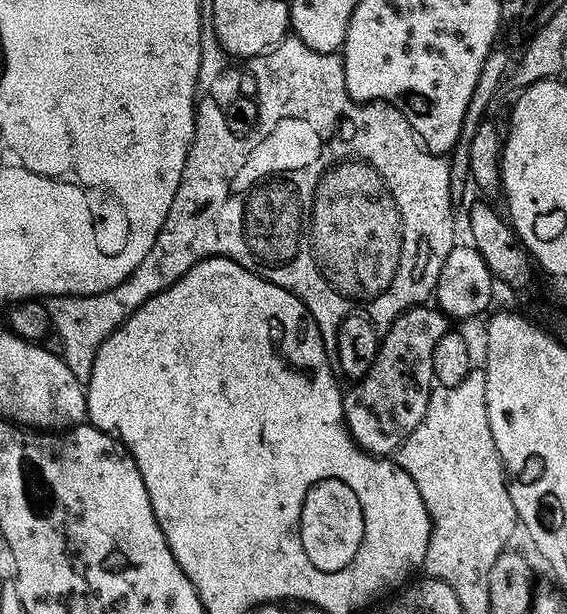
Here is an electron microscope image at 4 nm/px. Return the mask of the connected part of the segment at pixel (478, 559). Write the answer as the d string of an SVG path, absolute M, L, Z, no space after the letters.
M474 369L457 385L442 388L445 389L432 393L425 418L403 442L397 456L400 465L417 484L431 518L430 544L424 560L424 573L430 579L453 585L457 592L463 594L478 580L480 571L483 574L493 568L502 554L501 546L512 541L519 519L512 502L506 471L505 474L503 472L503 458L488 422L486 371Z

